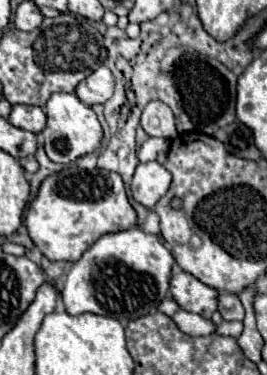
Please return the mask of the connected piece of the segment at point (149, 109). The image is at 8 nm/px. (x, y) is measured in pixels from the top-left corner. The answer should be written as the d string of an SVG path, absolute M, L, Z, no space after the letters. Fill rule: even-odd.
M150 102L142 112L140 124L148 136L160 136L166 140L172 140L178 136L174 114L164 102Z

